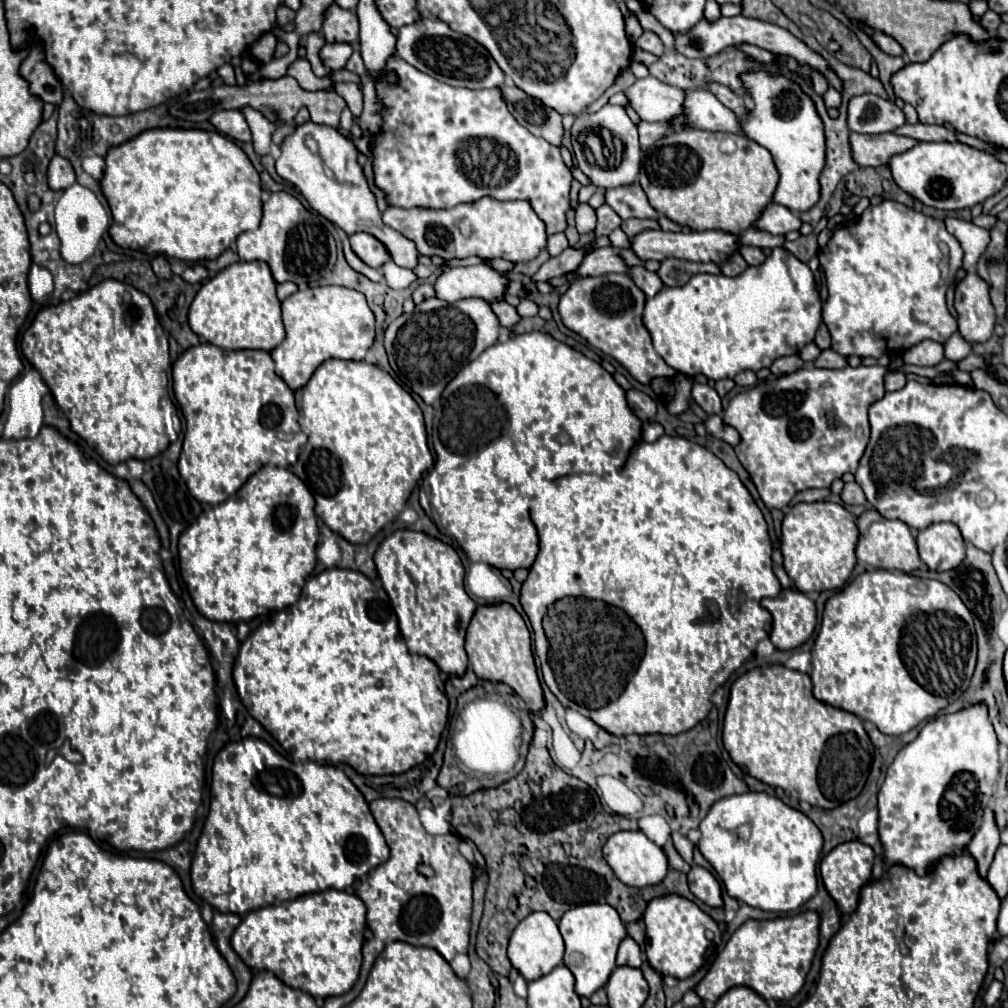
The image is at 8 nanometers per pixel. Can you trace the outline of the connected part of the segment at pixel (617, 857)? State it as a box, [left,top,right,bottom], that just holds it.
[602,831,668,887]

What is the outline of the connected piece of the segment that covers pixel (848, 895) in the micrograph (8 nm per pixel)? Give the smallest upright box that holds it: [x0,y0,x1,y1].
[820,841,874,913]

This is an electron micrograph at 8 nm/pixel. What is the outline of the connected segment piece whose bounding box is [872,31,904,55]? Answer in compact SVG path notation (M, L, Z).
M876 31L874 35L872 35L872 41L884 51L884 53L888 53L888 55L904 55L904 49L902 49L902 45L896 41L896 39L892 39L892 37L888 37L886 33L880 33L880 31Z

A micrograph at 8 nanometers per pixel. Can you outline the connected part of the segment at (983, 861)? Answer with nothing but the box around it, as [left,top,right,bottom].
[968,807,1000,877]

